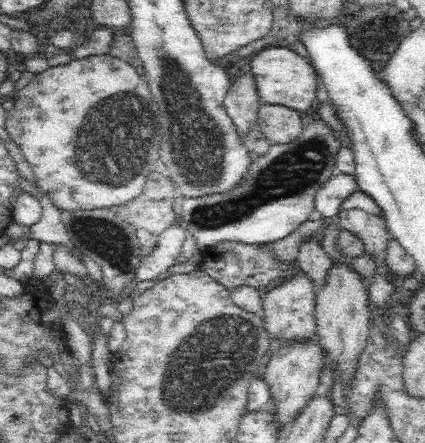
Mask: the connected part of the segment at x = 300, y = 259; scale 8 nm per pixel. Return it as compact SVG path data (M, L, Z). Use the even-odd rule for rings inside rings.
M315 237L303 242L295 260L303 272L313 280L316 289L324 284L332 260L323 250L319 238Z

